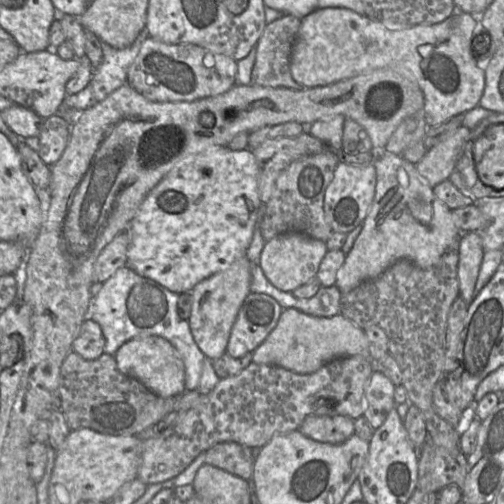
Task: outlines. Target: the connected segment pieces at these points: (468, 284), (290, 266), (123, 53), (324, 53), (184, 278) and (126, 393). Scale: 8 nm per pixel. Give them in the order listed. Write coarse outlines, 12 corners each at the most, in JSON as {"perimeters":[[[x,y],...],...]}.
{"perimeters":[[[461,233],[459,296],[467,305],[483,255],[481,235]],[[285,232],[265,243],[259,265],[292,292],[317,278],[324,241]],[[147,37],[124,49],[101,42],[102,62],[89,83],[96,102],[127,83],[128,69]],[[347,8],[301,20],[303,88],[380,68],[419,86],[436,127],[479,106],[485,71],[458,10],[392,28]],[[249,148],[188,156],[126,229],[126,266],[179,295],[246,255]],[[73,350],[58,393],[71,431],[138,435],[176,400]]]}

